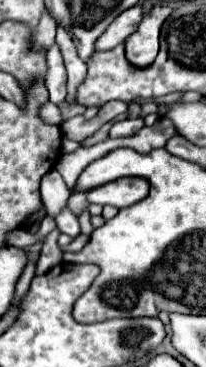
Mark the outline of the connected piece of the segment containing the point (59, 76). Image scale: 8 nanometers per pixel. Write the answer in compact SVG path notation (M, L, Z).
M53 45L47 51L47 73L45 73L45 85L51 95L51 103L59 105L67 97L67 73L63 65L63 57L59 53L59 47Z

